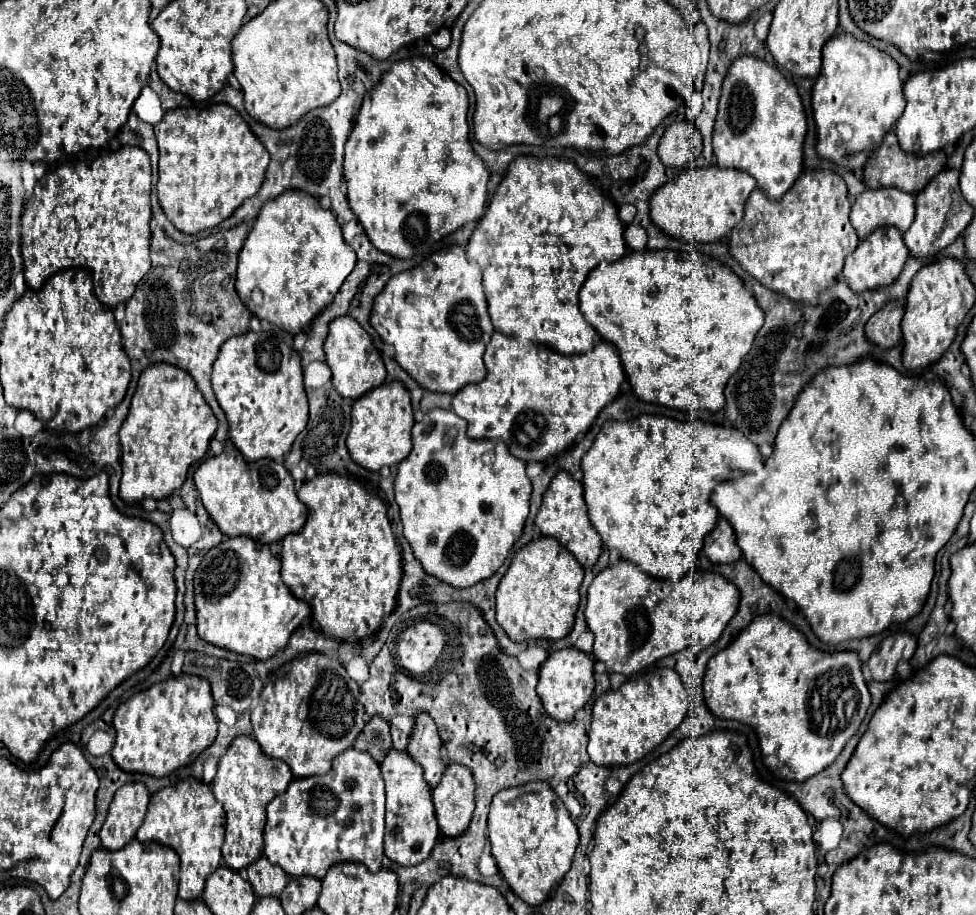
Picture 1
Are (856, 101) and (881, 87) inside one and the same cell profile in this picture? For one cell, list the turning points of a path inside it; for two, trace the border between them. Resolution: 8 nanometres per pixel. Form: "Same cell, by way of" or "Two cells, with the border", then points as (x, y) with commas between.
Same cell, by way of (869, 96)

